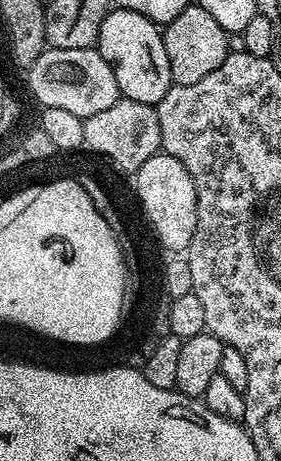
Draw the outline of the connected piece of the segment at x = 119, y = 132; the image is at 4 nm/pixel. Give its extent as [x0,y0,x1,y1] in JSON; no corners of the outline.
[84,99,162,175]

